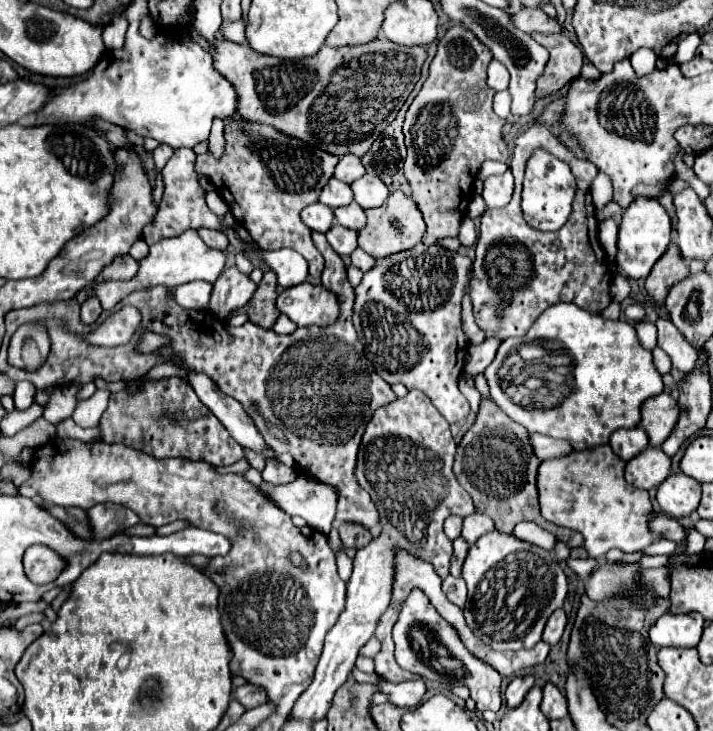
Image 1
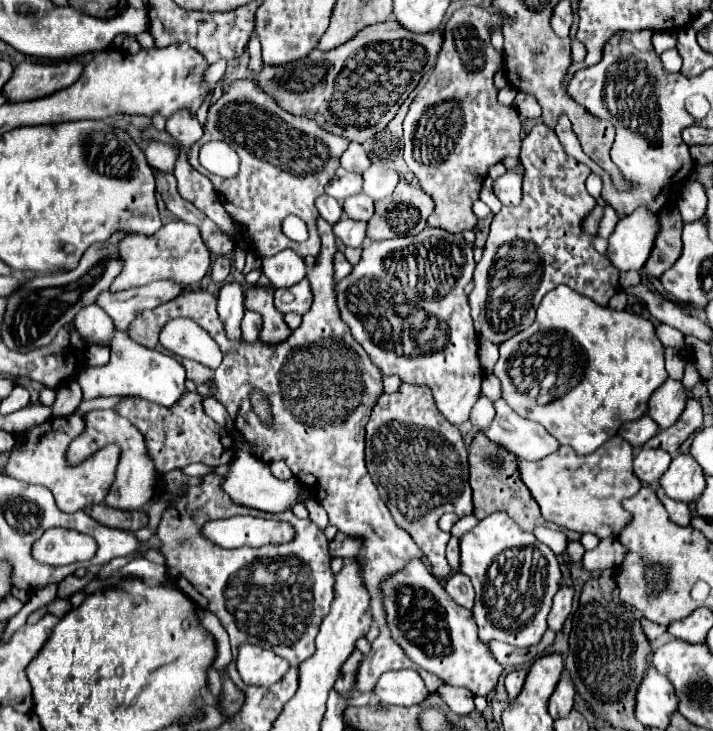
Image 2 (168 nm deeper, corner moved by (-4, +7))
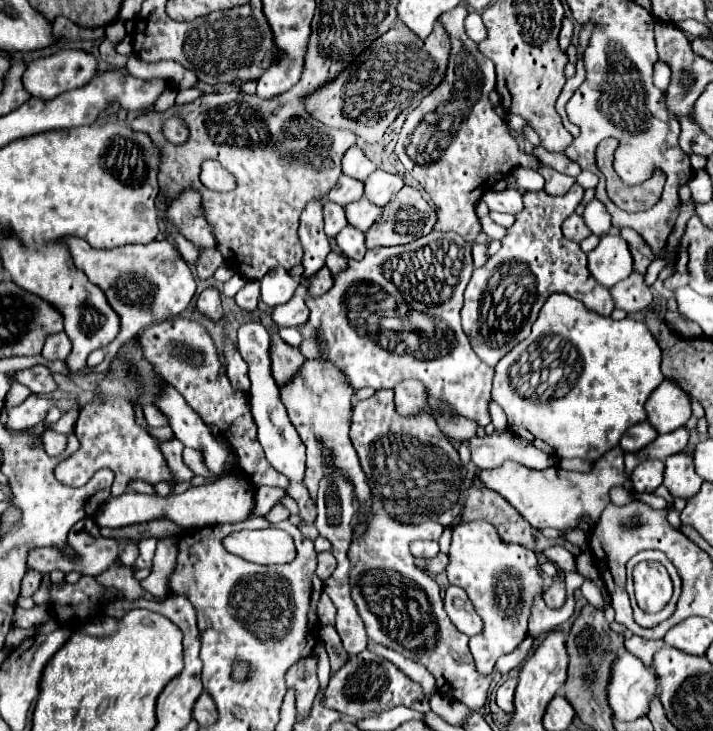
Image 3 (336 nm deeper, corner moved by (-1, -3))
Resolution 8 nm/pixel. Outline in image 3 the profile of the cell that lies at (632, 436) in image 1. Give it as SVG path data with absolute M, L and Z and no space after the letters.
M637 423L633 427L629 427L629 431L625 431L625 435L621 437L621 449L625 453L633 453L633 451L641 451L641 447L649 445L653 439L657 439L657 431L647 423Z

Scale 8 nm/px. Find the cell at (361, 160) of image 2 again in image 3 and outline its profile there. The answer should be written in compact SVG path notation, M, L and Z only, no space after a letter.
M353 145L349 147L349 151L345 153L343 157L343 173L353 177L353 179L359 179L359 181L365 181L377 167L365 157L365 153Z

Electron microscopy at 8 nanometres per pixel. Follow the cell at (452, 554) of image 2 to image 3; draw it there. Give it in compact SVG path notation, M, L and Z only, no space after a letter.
M439 553L435 559L421 559L421 557L415 557L415 565L421 569L421 571L431 571L433 575L439 575L445 571L449 563L449 557L445 553Z

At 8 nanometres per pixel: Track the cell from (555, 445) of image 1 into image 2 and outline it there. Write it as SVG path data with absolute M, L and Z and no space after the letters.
M498 399L494 407L496 417L486 429L490 441L504 445L524 461L544 459L548 453L558 449L558 441L540 423L516 415L502 399Z

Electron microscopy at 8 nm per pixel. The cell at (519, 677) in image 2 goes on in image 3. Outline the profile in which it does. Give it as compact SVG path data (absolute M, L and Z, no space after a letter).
M511 677L507 679L499 689L497 689L497 705L507 711L507 713L513 713L513 693L515 693L515 687L517 687L517 679Z

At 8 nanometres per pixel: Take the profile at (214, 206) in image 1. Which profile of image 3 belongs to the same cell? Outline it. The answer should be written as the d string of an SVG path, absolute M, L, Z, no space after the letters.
M283 267L269 271L259 283L261 283L261 301L267 307L277 307L287 303L293 297L295 289L299 287L299 279L291 277L289 271L285 271Z

